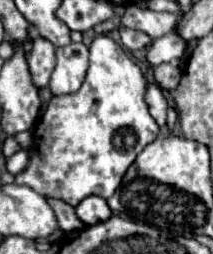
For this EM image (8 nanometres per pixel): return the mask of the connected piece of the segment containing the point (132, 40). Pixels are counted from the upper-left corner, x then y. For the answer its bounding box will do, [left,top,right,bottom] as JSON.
[119,25,151,49]

